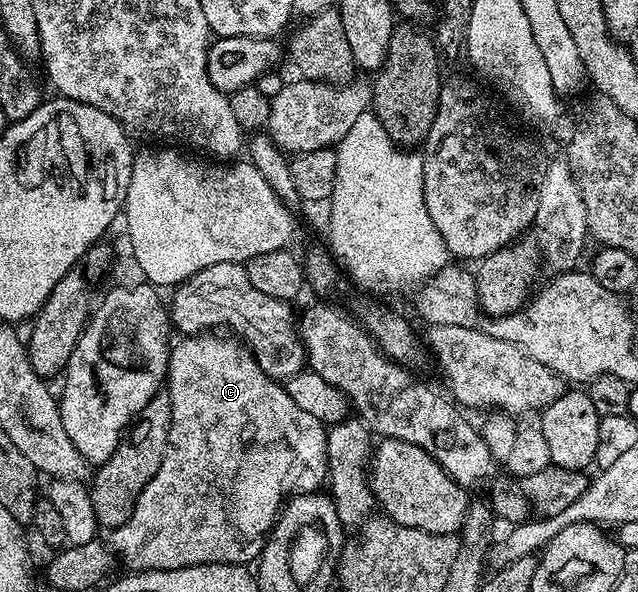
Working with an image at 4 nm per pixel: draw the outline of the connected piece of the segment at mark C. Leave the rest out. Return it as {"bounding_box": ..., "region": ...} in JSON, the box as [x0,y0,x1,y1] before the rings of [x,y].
{"bounding_box":[109,334,328,573],"region":[[[200,334],[198,336],[183,336],[180,344],[172,347],[171,356],[167,359],[167,379],[165,391],[169,394],[173,406],[173,418],[169,430],[169,442],[163,455],[161,466],[157,474],[141,490],[137,502],[133,506],[133,514],[119,528],[110,529],[109,547],[121,561],[124,569],[132,573],[137,572],[178,572],[180,570],[195,570],[201,564],[241,564],[250,565],[258,561],[260,549],[255,548],[227,548],[227,540],[240,536],[243,540],[255,540],[266,537],[279,513],[283,511],[288,499],[301,492],[318,492],[324,487],[328,479],[327,474],[327,428],[313,414],[301,410],[293,398],[289,398],[286,387],[280,381],[271,379],[269,374],[261,370],[246,343],[235,340],[222,340],[219,334]]]}

